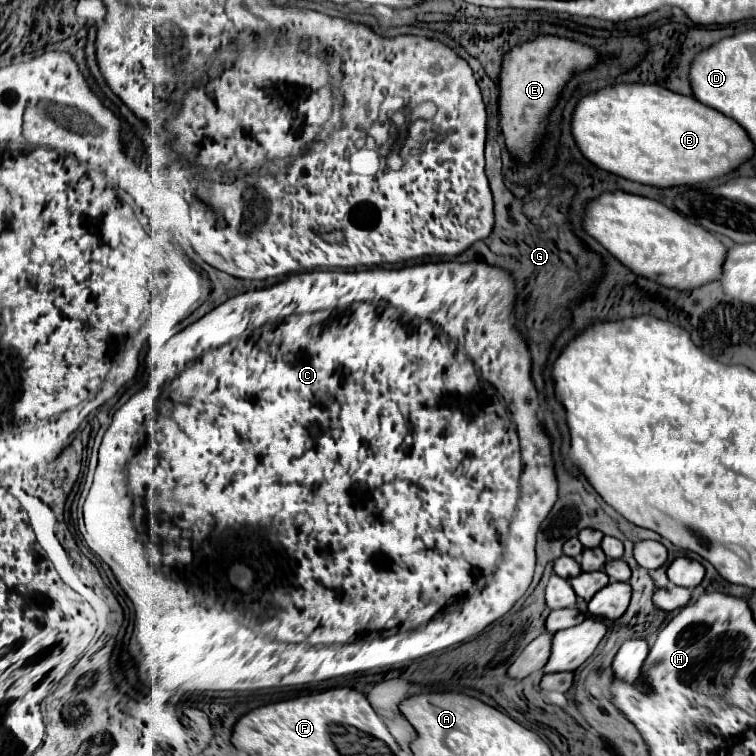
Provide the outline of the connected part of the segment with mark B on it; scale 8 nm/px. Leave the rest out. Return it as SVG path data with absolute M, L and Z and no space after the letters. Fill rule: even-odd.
M617 84L581 98L573 112L573 136L583 156L595 166L621 178L657 188L693 186L727 176L755 154L755 144L735 120L721 116L721 112L691 96L675 94L657 84Z

